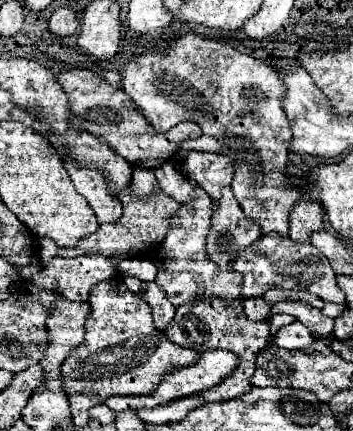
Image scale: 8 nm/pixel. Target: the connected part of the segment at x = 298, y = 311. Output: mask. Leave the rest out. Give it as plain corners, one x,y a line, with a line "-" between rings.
277,302
273,306
273,314
279,314
279,312
285,312
285,314
291,314
295,316
301,324
305,324
317,338
321,338
325,344
331,346
331,332
333,332
333,318
327,318
321,314
321,310
317,308
311,308
303,302

